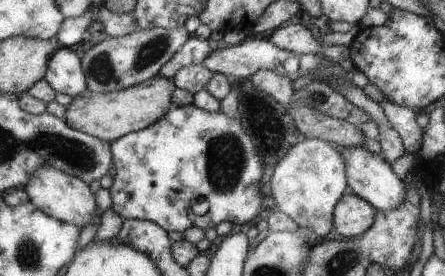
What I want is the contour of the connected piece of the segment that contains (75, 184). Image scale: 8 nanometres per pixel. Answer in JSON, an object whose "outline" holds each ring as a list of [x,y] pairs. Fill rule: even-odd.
{"outline":[[[42,165],[32,173],[32,178],[28,179],[24,187],[29,200],[47,215],[64,222],[75,223],[81,228],[86,228],[87,224],[96,219],[100,222],[101,216],[97,216],[95,193],[81,178],[70,176],[53,166]]]}

